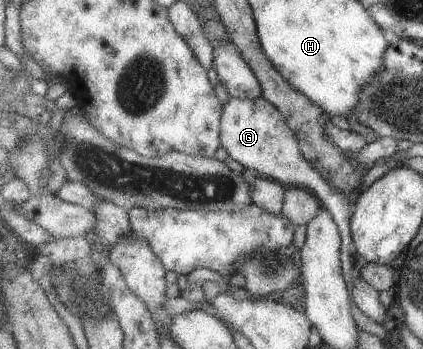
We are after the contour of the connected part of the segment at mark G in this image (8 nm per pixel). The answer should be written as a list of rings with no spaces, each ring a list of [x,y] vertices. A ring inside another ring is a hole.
[[[229,96],[226,104],[223,105],[222,112],[222,146],[228,155],[240,163],[245,169],[254,170],[257,174],[268,175],[273,180],[278,180],[285,186],[303,187],[312,190],[322,201],[326,209],[330,210],[342,234],[342,257],[345,277],[353,283],[354,268],[351,264],[354,262],[356,253],[356,243],[351,230],[351,219],[355,208],[355,203],[364,190],[368,189],[374,181],[384,177],[388,171],[402,167],[403,159],[378,161],[373,168],[368,170],[365,180],[362,181],[362,189],[356,193],[340,193],[336,191],[325,177],[305,157],[301,148],[301,142],[297,134],[290,129],[289,122],[284,115],[274,107],[267,99],[262,96],[252,99],[236,99]]]

